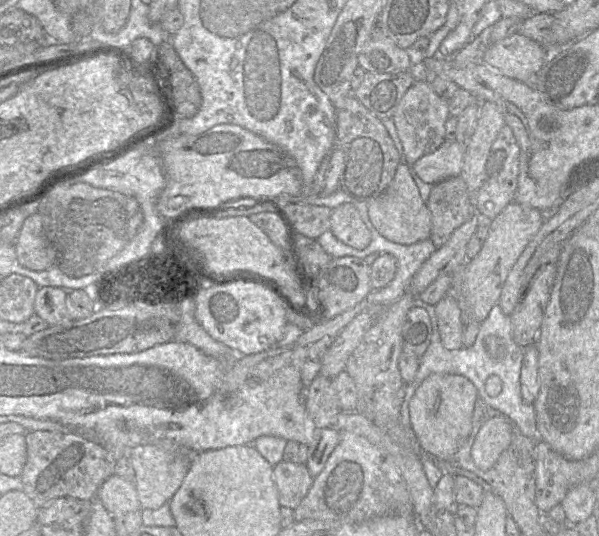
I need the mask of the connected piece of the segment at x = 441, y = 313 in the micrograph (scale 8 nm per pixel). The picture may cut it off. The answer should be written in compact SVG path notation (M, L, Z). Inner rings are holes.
M451 293L444 296L436 305L438 329L442 345L448 350L463 347L460 306Z

